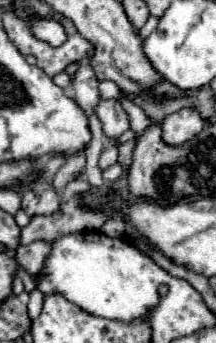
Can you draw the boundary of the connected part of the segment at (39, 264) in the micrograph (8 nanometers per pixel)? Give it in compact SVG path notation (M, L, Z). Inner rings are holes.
M36 240L36 242L28 244L28 246L20 246L18 254L16 254L16 260L18 260L18 264L22 264L26 268L26 272L30 276L38 276L42 272L42 268L44 268L44 262L46 262L46 258L50 254L50 248L52 248L50 242Z

